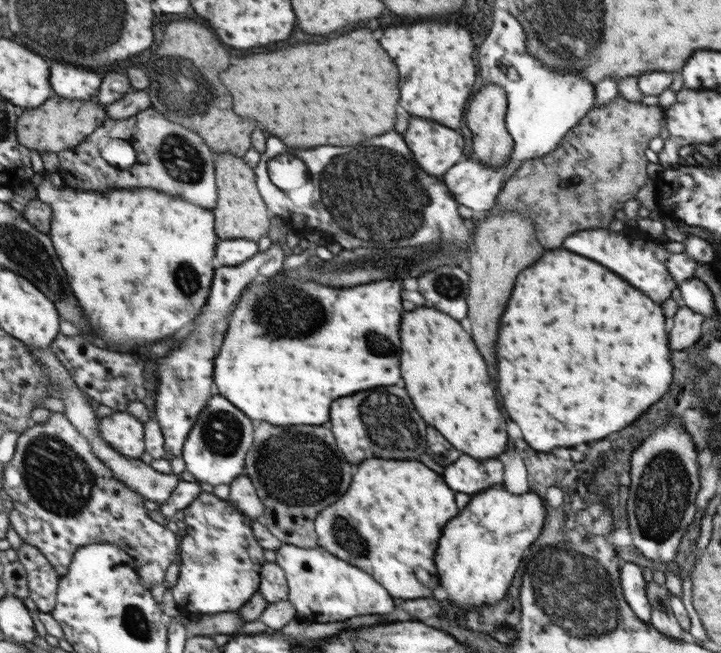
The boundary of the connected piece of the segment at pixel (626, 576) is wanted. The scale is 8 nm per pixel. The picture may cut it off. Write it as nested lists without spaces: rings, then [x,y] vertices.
[[[625,562],[619,572],[621,594],[625,597],[625,603],[629,604],[637,619],[648,624],[649,602],[648,598],[645,598],[645,580],[641,578],[641,568],[631,562]]]

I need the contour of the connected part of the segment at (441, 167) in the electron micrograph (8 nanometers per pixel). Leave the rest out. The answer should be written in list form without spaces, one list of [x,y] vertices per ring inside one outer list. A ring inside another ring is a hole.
[[[411,116],[403,134],[409,150],[413,150],[413,158],[421,162],[421,170],[434,177],[447,173],[461,158],[463,138],[437,122]]]

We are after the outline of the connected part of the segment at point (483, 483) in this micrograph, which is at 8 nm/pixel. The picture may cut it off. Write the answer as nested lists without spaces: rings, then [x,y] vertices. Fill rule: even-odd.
[[[461,454],[453,464],[449,464],[443,474],[445,482],[453,486],[453,490],[463,494],[475,494],[488,489],[489,486],[498,486],[503,480],[503,466],[498,458],[489,460],[489,472],[481,470],[479,460],[473,460],[467,454]]]

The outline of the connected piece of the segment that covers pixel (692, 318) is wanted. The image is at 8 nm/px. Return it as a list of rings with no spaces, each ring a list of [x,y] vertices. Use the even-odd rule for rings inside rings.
[[[686,306],[678,307],[670,317],[671,322],[671,338],[673,338],[673,350],[681,351],[691,344],[696,344],[701,339],[701,322],[704,317],[693,312]]]

